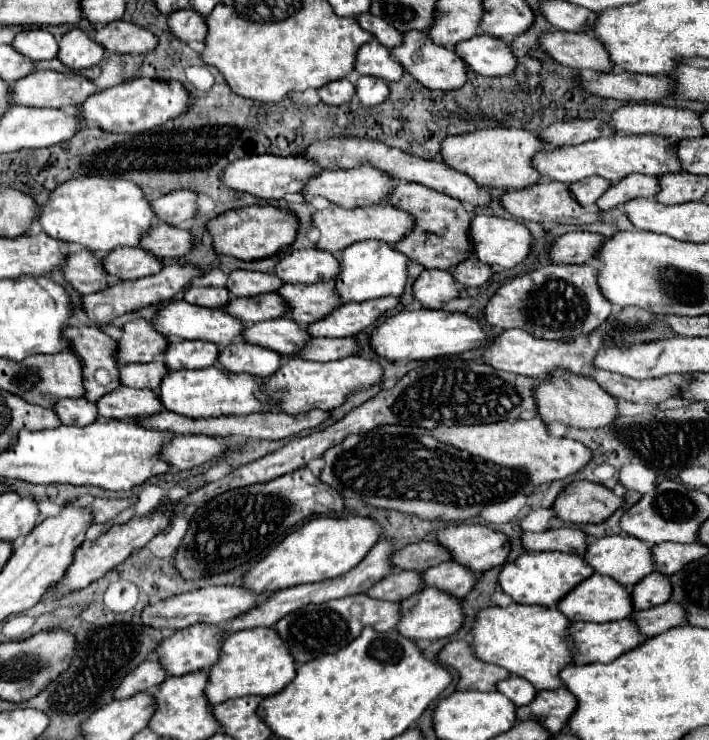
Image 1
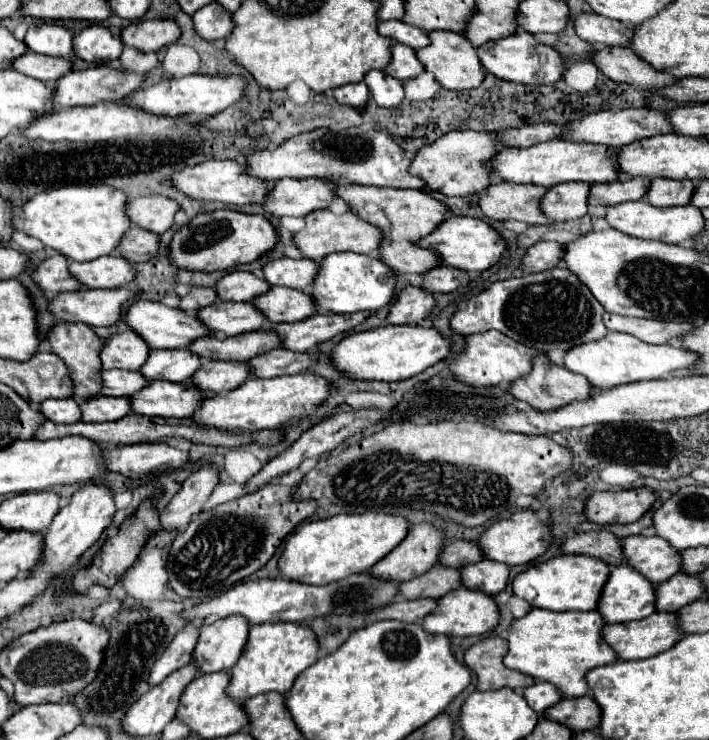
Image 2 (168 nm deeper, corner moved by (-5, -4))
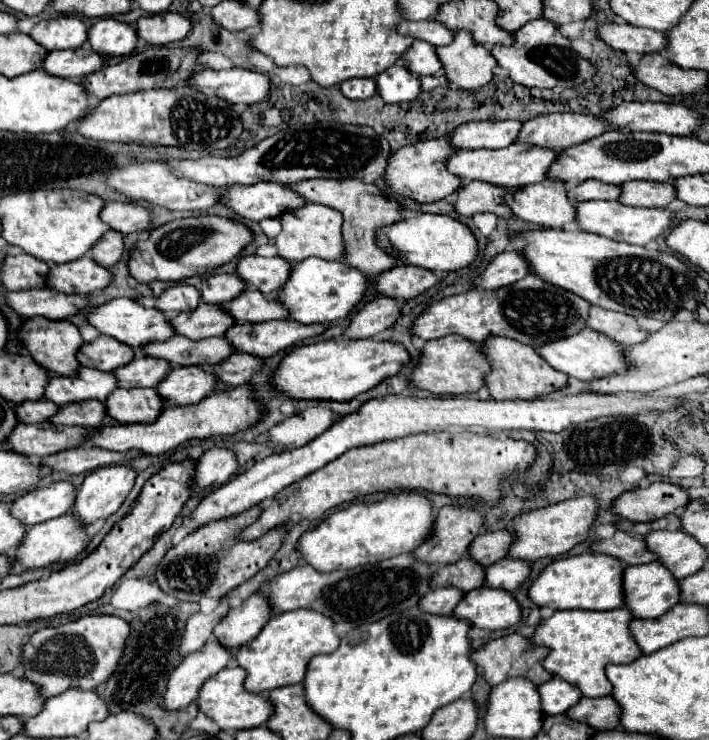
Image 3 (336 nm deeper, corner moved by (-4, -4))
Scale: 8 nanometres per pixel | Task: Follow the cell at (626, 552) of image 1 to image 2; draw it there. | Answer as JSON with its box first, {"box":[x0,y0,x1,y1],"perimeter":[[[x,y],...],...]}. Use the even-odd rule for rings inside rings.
{"box":[622,536,682,584],"perimeter":[[[628,536],[622,542],[626,564],[638,568],[652,584],[662,584],[682,570],[680,552],[660,536]]]}

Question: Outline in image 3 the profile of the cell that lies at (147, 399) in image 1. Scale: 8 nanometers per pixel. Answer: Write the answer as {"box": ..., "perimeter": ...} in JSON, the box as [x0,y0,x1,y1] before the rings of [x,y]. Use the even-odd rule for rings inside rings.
{"box":[51,400,105,426],"perimeter":[[[97,400],[75,402],[59,408],[59,412],[51,418],[53,424],[63,426],[101,426],[105,422],[105,404]]]}

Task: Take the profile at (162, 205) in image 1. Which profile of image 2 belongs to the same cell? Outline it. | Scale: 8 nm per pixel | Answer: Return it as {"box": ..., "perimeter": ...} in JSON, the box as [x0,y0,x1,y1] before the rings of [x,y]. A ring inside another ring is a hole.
{"box":[126,196,180,234],"perimeter":[[[146,196],[146,198],[130,200],[130,204],[126,206],[126,216],[130,218],[132,224],[148,232],[162,234],[172,226],[174,214],[178,212],[178,208],[180,206],[170,198]]]}

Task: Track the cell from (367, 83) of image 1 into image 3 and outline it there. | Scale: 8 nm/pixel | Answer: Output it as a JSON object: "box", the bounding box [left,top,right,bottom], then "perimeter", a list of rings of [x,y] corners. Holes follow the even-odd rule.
{"box":[375,64,419,104],"perimeter":[[[395,64],[393,68],[381,72],[381,76],[375,76],[375,82],[377,94],[387,104],[411,102],[419,94],[419,78],[413,78],[411,72],[401,64]]]}

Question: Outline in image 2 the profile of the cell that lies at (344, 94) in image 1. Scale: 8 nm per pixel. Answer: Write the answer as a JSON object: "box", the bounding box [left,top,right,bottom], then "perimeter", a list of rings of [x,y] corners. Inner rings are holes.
{"box":[334,82,368,106],"perimeter":[[[364,82],[346,84],[334,90],[334,98],[346,106],[364,106],[368,102],[368,86]]]}

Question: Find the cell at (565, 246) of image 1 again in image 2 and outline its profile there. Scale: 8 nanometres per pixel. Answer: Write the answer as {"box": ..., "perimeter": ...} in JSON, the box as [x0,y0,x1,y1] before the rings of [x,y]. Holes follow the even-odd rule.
{"box":[520,242,564,274],"perimeter":[[[538,242],[534,246],[530,246],[522,258],[522,266],[520,270],[524,274],[532,274],[532,272],[542,272],[546,268],[554,268],[560,266],[560,252],[564,252],[562,244],[556,242]]]}

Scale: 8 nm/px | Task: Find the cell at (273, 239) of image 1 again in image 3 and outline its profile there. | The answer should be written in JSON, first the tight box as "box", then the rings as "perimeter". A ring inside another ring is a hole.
{"box":[129,216,253,282],"perimeter":[[[221,216],[181,218],[151,230],[149,240],[137,244],[137,248],[131,252],[129,272],[137,282],[151,282],[151,280],[177,282],[183,278],[207,274],[195,270],[215,270],[231,262],[251,242],[253,242],[253,232],[237,220],[221,218]]]}

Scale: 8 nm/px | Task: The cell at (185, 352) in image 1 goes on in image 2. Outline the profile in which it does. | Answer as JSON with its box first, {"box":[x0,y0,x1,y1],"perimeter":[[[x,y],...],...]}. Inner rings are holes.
{"box":[140,348,202,384],"perimeter":[[[188,348],[170,350],[170,352],[150,352],[146,364],[140,368],[140,374],[146,380],[168,380],[182,384],[200,368],[202,360],[194,356]]]}

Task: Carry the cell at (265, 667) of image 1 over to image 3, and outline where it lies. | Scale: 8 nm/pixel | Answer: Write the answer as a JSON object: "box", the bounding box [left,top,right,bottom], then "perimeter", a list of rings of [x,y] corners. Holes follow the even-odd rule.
{"box":[237,610,339,694],"perimeter":[[[297,610],[273,614],[271,620],[263,626],[259,636],[249,644],[241,646],[237,652],[239,666],[247,670],[245,690],[253,694],[261,694],[265,690],[299,684],[305,676],[307,662],[317,654],[335,652],[339,646],[339,638],[333,630],[333,622],[313,610]]]}

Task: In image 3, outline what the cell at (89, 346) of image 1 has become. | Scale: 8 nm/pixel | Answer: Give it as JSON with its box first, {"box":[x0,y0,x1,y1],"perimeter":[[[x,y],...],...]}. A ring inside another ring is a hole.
{"box":[19,318,85,376],"perimeter":[[[29,318],[25,320],[21,332],[19,332],[21,342],[29,348],[33,360],[43,366],[51,374],[61,374],[61,376],[75,376],[77,368],[81,366],[77,360],[77,352],[85,344],[85,340],[79,334],[79,328],[71,324],[69,320],[47,320],[47,318]]]}

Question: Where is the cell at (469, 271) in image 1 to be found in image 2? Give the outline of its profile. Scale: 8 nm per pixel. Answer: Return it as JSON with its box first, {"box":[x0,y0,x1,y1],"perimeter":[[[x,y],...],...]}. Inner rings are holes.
{"box":[422,266,468,294],"perimeter":[[[436,266],[428,272],[422,274],[422,288],[430,294],[438,294],[438,292],[454,292],[458,290],[462,284],[468,284],[468,274],[456,268],[446,268],[446,266]]]}

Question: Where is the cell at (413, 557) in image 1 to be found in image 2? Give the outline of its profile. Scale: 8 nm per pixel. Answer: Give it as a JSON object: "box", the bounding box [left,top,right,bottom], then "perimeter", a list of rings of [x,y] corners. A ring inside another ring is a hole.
{"box":[440,540,484,568],"perimeter":[[[454,540],[448,542],[442,550],[440,564],[452,566],[452,568],[464,568],[466,564],[476,564],[484,558],[478,542],[468,542],[468,540]]]}

